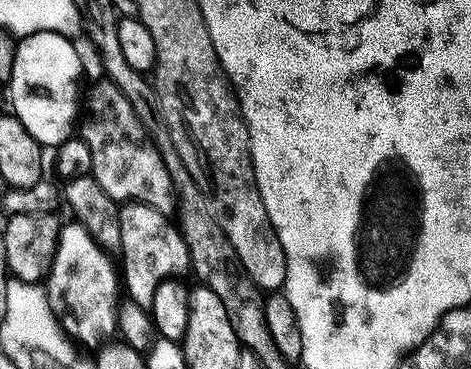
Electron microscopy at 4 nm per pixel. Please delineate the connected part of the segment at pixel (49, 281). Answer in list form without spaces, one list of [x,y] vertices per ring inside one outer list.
[[[69,221],[66,227],[64,224],[58,230],[55,257],[43,286],[51,301],[51,309],[60,317],[61,328],[82,348],[100,348],[106,342],[104,339],[118,330],[117,294],[120,296],[123,291],[118,264],[114,256],[104,251],[81,223]]]

